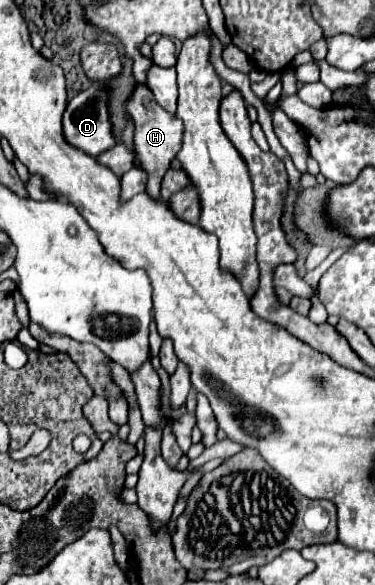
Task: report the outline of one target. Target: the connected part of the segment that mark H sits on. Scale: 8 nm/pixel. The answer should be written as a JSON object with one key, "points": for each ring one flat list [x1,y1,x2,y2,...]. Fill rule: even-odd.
{"points":[[137,84,131,92,131,96,125,102,127,112,131,114,133,122,135,122,135,150,137,156,141,160,143,170,147,172,147,194,155,200,159,200,159,184,165,176,165,172,169,170,171,160,177,156,177,150,181,148,181,134,183,134,183,122,177,120,175,116,171,116,169,112,161,110,161,106,157,106,153,94,147,90,147,86]]}

